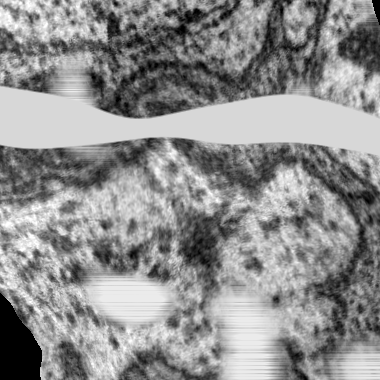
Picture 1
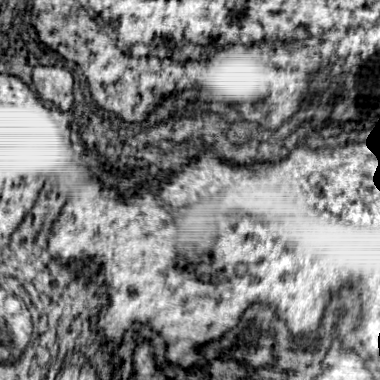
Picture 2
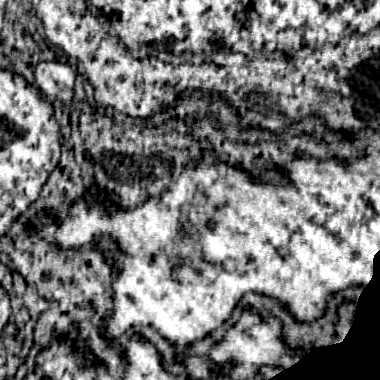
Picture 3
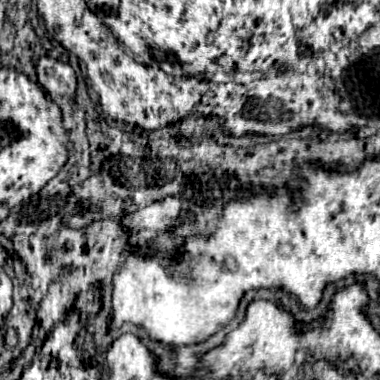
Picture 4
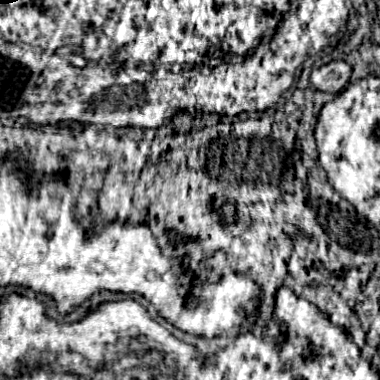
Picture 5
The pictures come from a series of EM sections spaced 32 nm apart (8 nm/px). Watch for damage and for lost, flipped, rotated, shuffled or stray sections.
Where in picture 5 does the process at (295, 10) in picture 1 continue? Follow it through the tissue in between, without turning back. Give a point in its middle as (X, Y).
(332, 78)

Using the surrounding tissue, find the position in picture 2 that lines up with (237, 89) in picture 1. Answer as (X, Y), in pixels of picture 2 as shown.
(133, 124)

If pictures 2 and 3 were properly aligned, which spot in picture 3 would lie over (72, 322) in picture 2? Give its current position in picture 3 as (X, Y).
(59, 319)

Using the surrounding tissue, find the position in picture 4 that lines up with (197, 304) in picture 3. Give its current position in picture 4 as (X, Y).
(196, 308)

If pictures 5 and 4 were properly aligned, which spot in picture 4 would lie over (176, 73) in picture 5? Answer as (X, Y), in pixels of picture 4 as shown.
(213, 88)

